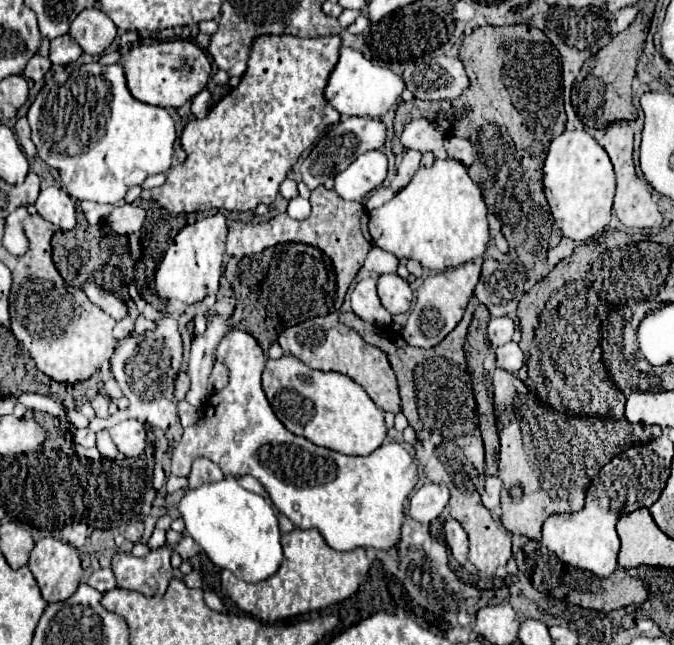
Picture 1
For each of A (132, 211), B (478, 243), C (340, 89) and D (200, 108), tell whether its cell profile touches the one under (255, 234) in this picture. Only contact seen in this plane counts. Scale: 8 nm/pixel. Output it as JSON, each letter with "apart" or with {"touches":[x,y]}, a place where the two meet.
{"A":"apart","B":{"touches":[368,229]},"C":"apart","D":"apart"}

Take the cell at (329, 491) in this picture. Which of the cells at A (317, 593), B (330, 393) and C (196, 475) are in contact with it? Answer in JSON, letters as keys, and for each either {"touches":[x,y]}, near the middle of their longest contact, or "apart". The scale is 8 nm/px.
{"A":{"touches":[326,541]},"B":{"touches":[302,435]},"C":{"touches":[210,461]}}

